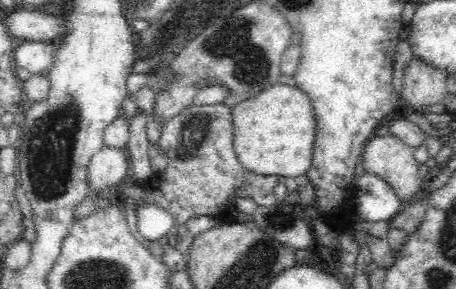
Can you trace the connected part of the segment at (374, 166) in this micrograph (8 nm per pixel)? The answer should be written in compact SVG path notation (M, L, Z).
M394 133L385 136L374 134L366 142L361 154L364 173L374 174L386 181L398 195L402 206L411 203L421 193L422 183L418 175L418 164L413 155L413 149L405 142L402 142Z

